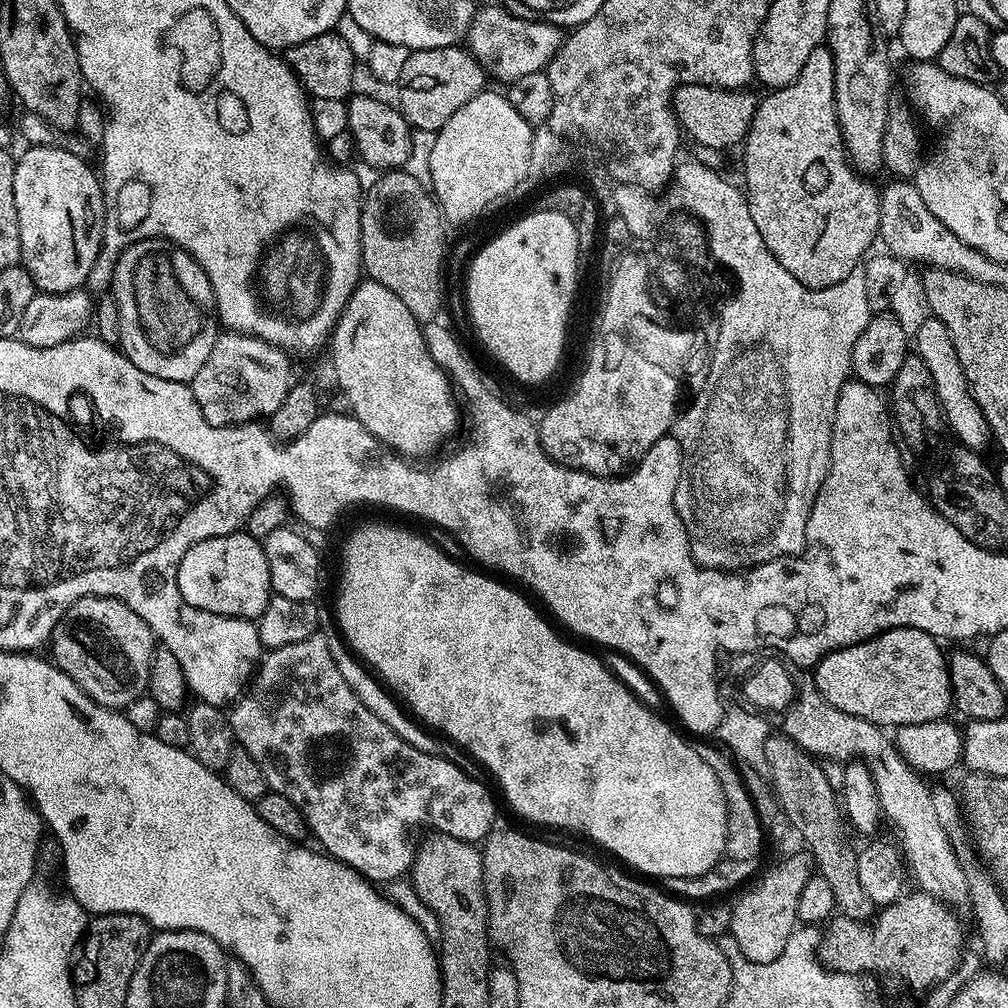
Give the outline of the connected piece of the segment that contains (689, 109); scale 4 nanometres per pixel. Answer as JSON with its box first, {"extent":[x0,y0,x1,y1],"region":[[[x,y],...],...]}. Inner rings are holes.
{"extent":[672,84,758,150],"region":[[[682,84],[673,92],[672,108],[675,110],[677,120],[681,126],[681,129],[683,130],[683,133],[687,137],[689,135],[694,141],[698,142],[700,145],[706,148],[710,148],[712,150],[720,150],[727,146],[728,140],[732,144],[739,145],[741,141],[743,141],[744,137],[747,136],[748,127],[750,126],[750,122],[754,118],[754,114],[756,113],[756,106],[758,103],[757,97],[752,97],[750,93],[751,91],[748,90],[732,90],[727,92],[725,91],[725,89],[717,88],[715,85],[709,84]]]}

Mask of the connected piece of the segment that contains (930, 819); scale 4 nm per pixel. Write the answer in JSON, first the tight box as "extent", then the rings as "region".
{"extent":[789,689,967,906],"region":[[[816,689],[814,692],[804,692],[804,704],[800,704],[800,712],[792,716],[792,734],[789,738],[817,758],[833,756],[839,762],[859,758],[874,778],[883,819],[896,827],[895,839],[904,853],[911,875],[913,872],[920,883],[917,884],[919,891],[928,892],[953,906],[963,905],[967,901],[966,874],[962,874],[962,866],[958,866],[958,858],[954,858],[952,843],[946,838],[946,830],[942,830],[942,822],[938,822],[932,788],[917,769],[911,768],[900,757],[893,737],[885,729],[834,706],[824,708],[824,699]]]}

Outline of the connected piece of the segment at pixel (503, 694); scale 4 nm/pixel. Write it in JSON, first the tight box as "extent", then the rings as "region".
{"extent":[335,524,728,878],"region":[[[364,524],[344,544],[344,569],[340,572],[335,623],[353,653],[407,705],[417,721],[459,744],[473,760],[483,767],[485,764],[496,775],[497,782],[504,787],[509,806],[518,815],[536,824],[581,832],[606,851],[613,852],[622,863],[648,876],[694,878],[709,872],[725,855],[728,833],[726,798],[718,774],[706,766],[695,747],[692,749],[662,717],[655,716],[622,681],[615,680],[611,670],[594,653],[563,640],[514,589],[480,572],[463,568],[458,561],[439,552],[430,541],[404,528],[395,528],[392,524]]]}

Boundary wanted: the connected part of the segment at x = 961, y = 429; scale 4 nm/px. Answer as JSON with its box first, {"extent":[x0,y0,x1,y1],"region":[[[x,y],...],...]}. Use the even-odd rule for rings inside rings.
{"extent":[914,315,990,450],"region":[[[929,315],[928,319],[918,326],[914,333],[914,352],[926,362],[930,370],[930,378],[934,378],[934,390],[938,394],[943,423],[957,436],[963,447],[984,450],[990,444],[988,423],[978,406],[978,402],[968,389],[966,374],[958,362],[958,354],[954,350],[954,342],[950,342],[948,328],[937,316]]]}

